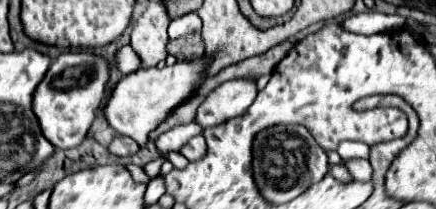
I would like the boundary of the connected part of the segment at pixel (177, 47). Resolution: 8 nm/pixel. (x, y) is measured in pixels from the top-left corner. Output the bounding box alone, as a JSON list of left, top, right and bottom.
[167,33,205,61]

